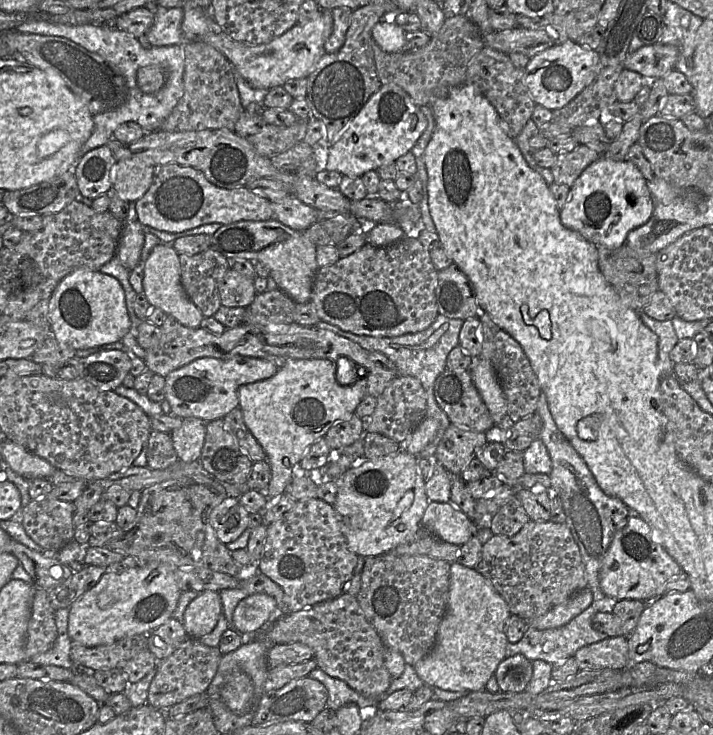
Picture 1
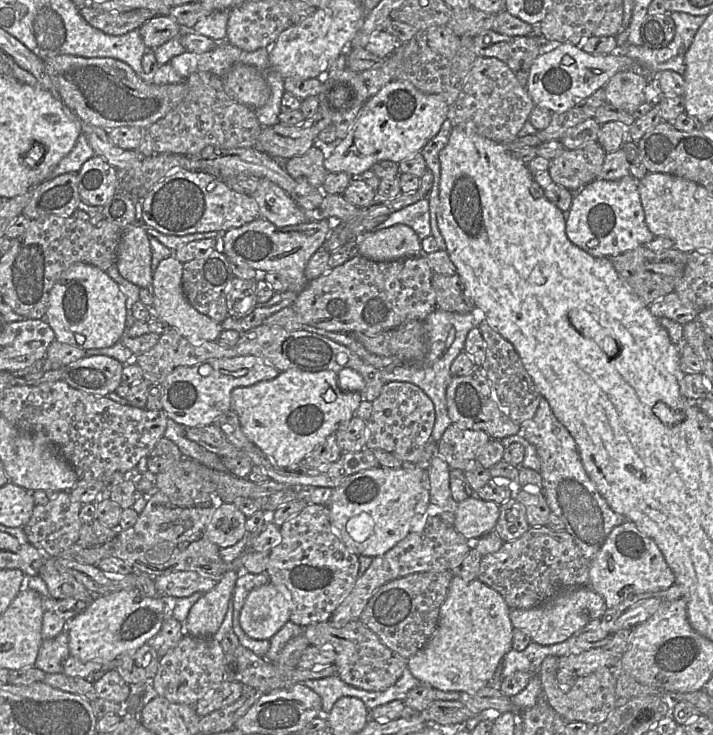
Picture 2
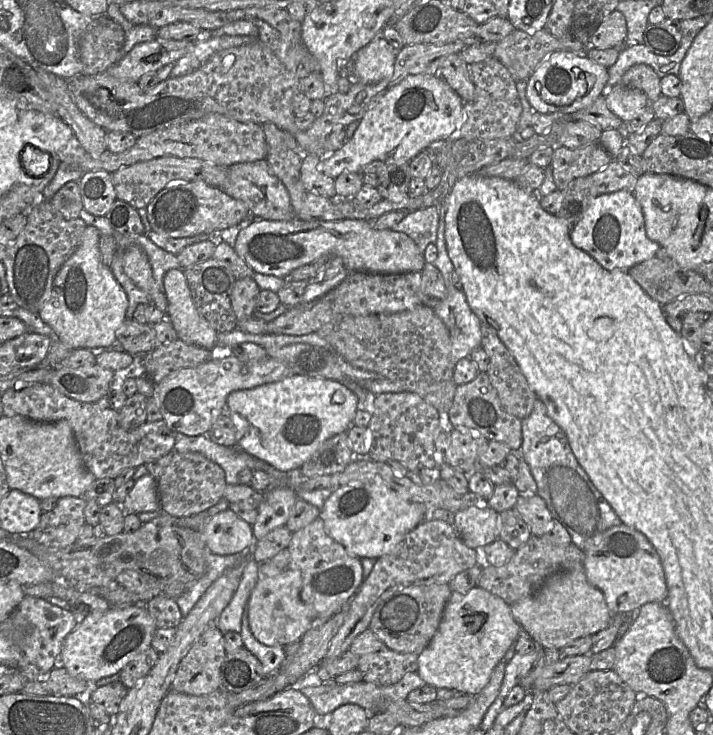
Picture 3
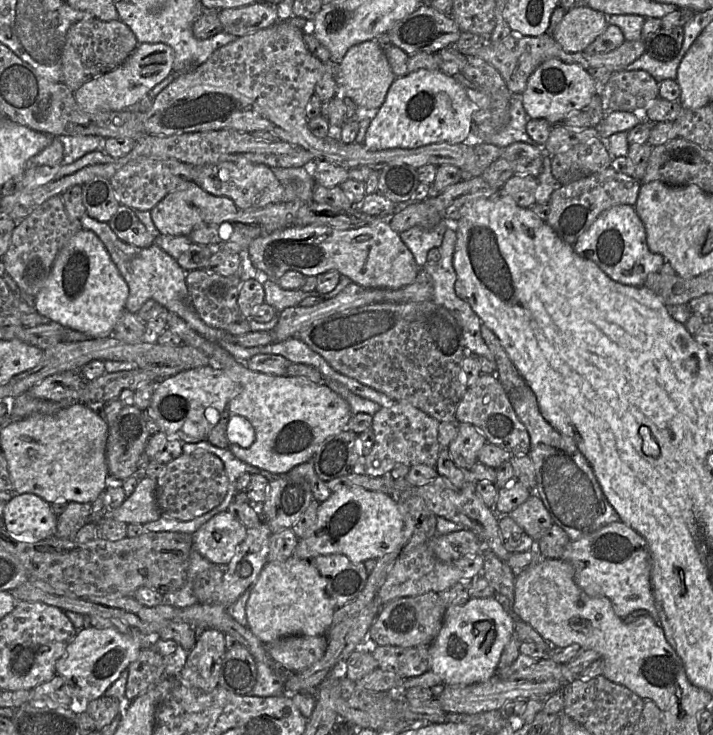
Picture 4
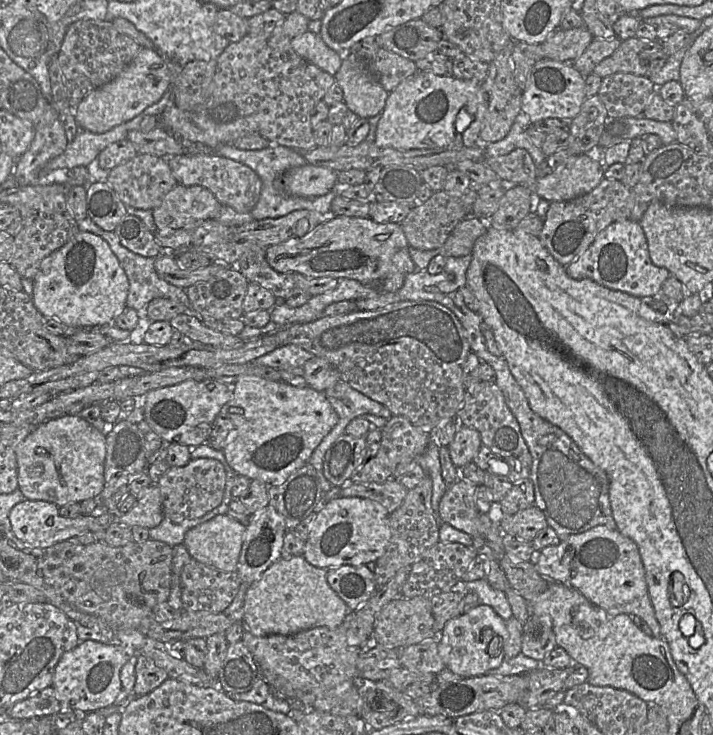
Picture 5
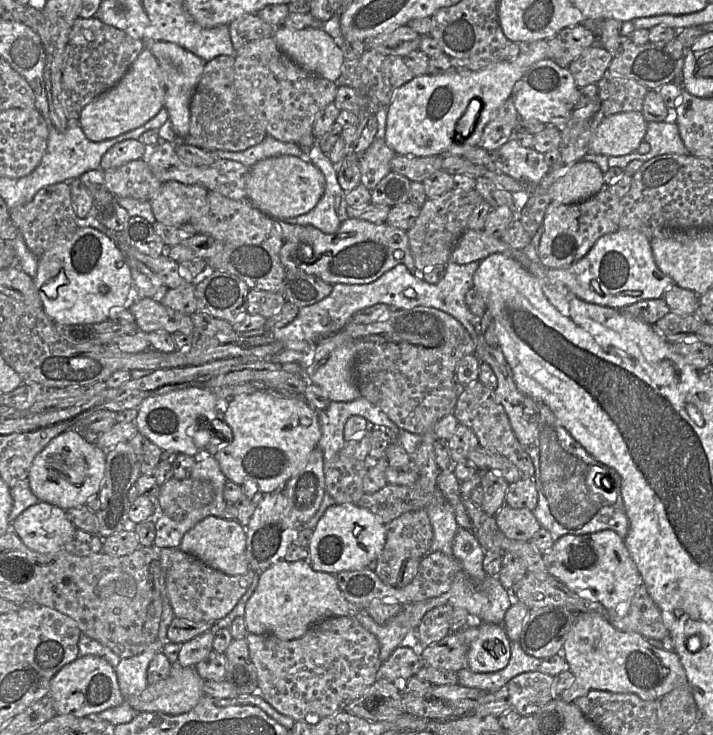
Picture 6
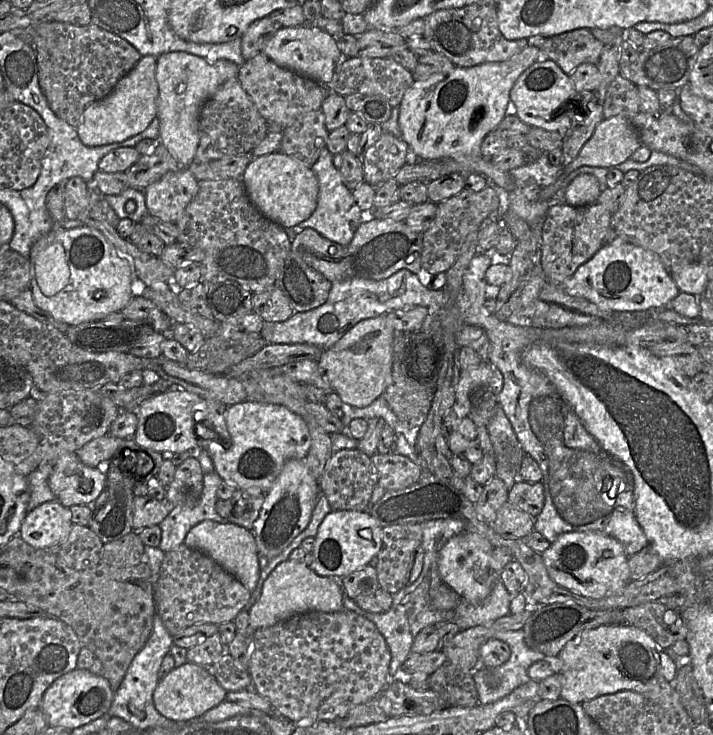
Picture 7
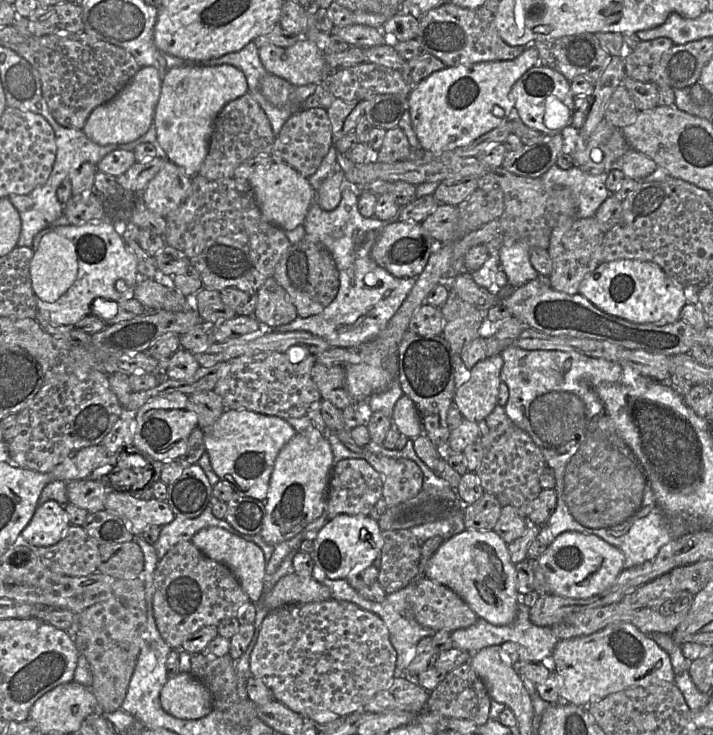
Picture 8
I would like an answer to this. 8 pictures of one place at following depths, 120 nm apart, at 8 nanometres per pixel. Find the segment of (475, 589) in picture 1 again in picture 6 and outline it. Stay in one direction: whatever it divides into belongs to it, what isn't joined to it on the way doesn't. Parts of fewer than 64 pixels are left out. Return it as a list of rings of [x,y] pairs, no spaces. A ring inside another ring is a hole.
[[[469,616],[469,625],[463,630],[468,649],[468,668],[475,673],[492,673],[505,668],[510,660],[510,640],[503,625],[483,622]]]

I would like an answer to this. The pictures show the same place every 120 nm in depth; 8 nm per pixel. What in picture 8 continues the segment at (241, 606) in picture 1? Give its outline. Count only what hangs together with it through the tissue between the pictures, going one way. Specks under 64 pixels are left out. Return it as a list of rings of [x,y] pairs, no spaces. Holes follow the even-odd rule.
[[[291,573],[281,578],[262,602],[272,611],[289,604],[320,602],[330,598],[330,589],[313,576],[301,577]]]

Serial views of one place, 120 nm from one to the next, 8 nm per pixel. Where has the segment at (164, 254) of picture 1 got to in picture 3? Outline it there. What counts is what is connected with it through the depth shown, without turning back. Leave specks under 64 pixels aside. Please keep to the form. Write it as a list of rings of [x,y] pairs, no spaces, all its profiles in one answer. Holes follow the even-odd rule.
[[[171,269],[165,274],[164,293],[168,302],[166,318],[173,325],[178,339],[211,350],[217,343],[218,332],[198,312],[184,269]]]

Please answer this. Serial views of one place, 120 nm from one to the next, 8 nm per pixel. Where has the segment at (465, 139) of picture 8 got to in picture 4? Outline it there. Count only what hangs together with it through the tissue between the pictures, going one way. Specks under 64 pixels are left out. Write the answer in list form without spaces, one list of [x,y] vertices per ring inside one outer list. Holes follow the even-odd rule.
[[[576,6],[556,26],[552,36],[569,53],[585,51],[607,26],[607,15],[589,6]],[[421,69],[396,77],[385,101],[367,129],[362,145],[367,150],[415,149],[448,142],[463,143],[473,129],[474,103],[454,77],[439,69]]]

